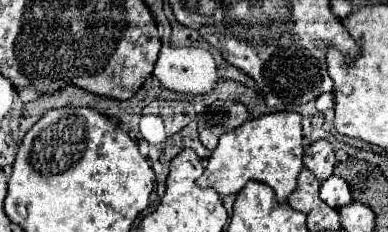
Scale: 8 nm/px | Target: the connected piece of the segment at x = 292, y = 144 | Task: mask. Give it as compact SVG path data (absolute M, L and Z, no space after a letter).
M267 113L243 123L239 129L223 133L217 149L209 157L205 173L197 179L197 185L215 189L221 197L237 195L247 181L261 181L269 185L279 203L285 203L297 185L297 175L303 169L303 131L299 113Z

